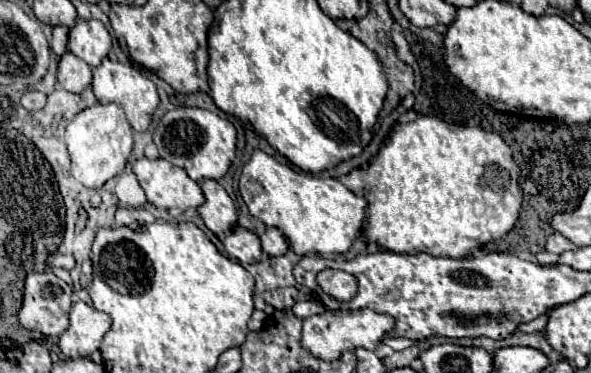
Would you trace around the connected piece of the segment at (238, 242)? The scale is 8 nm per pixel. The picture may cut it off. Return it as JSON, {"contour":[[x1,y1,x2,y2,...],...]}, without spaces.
{"contour":[[235,226,233,232,223,240,223,248,229,256,237,258,239,262,257,262,263,254,259,236,241,226]]}

